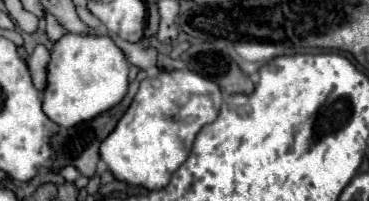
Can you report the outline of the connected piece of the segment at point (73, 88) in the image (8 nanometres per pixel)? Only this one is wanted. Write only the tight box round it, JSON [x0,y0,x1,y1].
[43,31,129,127]

